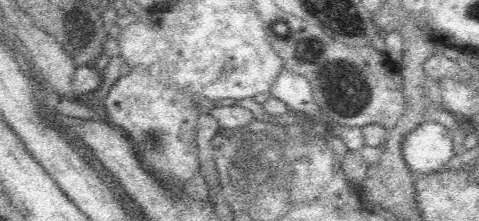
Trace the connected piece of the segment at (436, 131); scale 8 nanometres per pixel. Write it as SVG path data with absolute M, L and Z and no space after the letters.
M432 118L406 134L402 151L409 170L426 175L442 169L457 154L452 130Z

